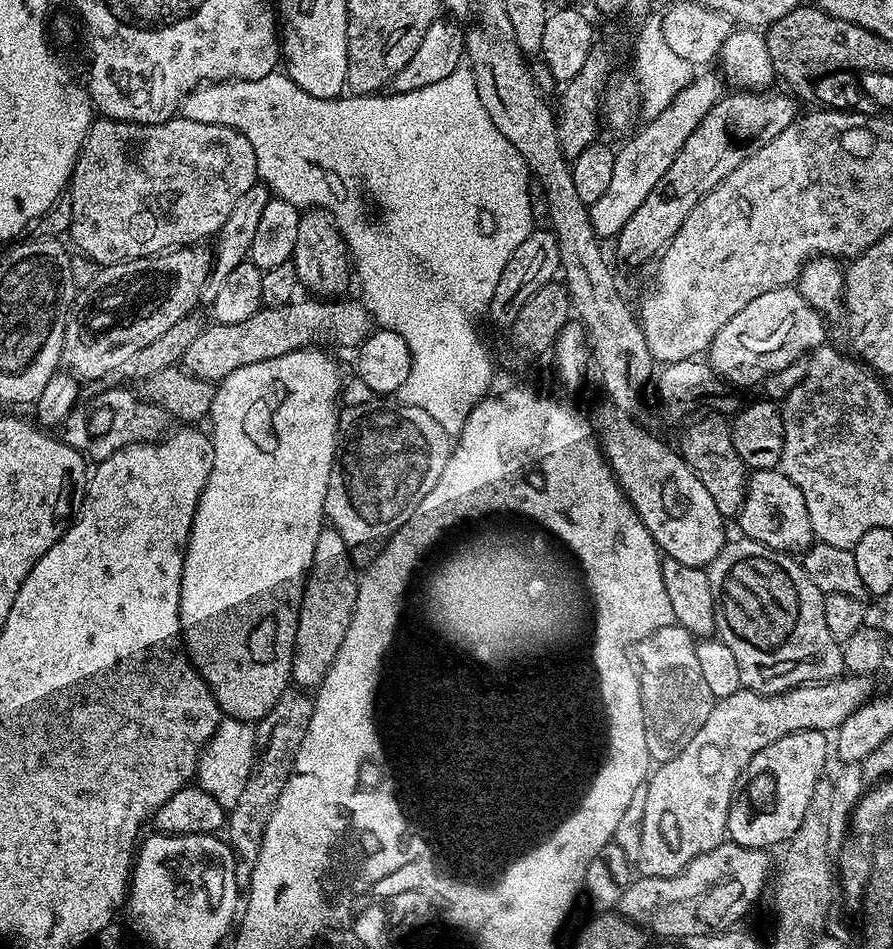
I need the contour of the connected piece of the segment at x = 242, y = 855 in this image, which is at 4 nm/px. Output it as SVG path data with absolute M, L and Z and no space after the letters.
M289 690L282 694L282 698L278 698L276 705L255 725L256 739L263 744L242 795L226 816L226 840L232 845L232 852L236 856L237 889L247 889L254 874L254 862L258 862L258 850L262 850L266 822L270 822L270 814L274 814L282 786L286 786L290 778L298 746L302 746L302 738L306 738L306 730L310 730L310 718L314 714L315 705L315 699L307 691Z

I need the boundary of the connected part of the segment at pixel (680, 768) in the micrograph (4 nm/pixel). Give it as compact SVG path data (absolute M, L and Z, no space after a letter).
M844 674L835 680L825 680L815 684L802 684L788 692L765 694L751 690L732 692L715 701L710 710L710 718L690 743L686 750L673 760L659 765L646 781L646 810L642 814L642 842L638 846L638 854L634 858L634 868L641 877L653 876L666 878L678 874L694 858L714 850L725 843L728 836L728 811L732 801L732 793L736 791L736 783L746 770L750 758L758 750L770 746L770 742L778 742L778 738L786 738L786 734L814 730L831 733L839 728L854 710L873 699L873 681L866 676Z

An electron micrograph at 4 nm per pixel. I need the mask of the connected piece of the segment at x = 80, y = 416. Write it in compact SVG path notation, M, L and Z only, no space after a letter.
M123 386L108 389L95 393L90 398L93 400L85 399L77 403L62 425L64 443L73 444L78 451L89 457L96 456L95 459L101 461L122 450L127 444L142 444L161 439L170 428L168 411L138 396L136 400L135 394L129 388L131 387Z

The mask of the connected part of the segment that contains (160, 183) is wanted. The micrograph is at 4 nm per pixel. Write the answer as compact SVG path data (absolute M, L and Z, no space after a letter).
M183 114L161 124L131 124L125 120L110 120L107 118L93 119L88 137L80 147L80 157L72 171L70 195L72 198L72 230L70 240L77 244L79 255L88 256L98 266L105 264L121 264L127 260L137 260L143 256L154 256L158 252L167 252L181 246L196 246L204 239L215 237L220 228L230 218L230 210L238 203L238 198L250 190L258 182L258 169L254 146L246 142L246 138L238 130L230 126L218 126L210 122L194 122L187 120Z

